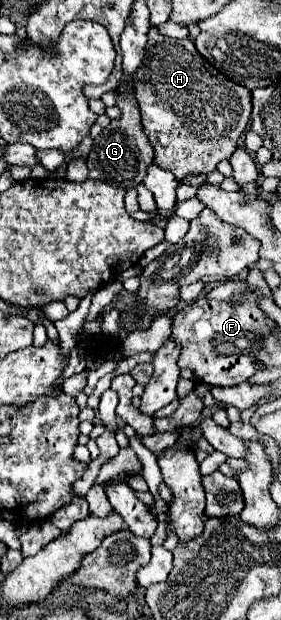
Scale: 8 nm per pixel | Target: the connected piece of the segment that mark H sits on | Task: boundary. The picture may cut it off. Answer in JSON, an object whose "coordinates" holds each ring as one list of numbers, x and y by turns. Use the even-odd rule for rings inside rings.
{"coordinates":[[153,27,149,31,149,41,147,41,147,49,145,49,145,59,143,59,143,65,137,69,135,73,135,97,139,101,139,109,141,109,141,119,143,119,143,127,145,127,145,133,149,137,149,141,155,145,155,161,161,169,167,169,175,175,175,179,183,179,187,173,211,173,215,171,217,163,223,161,223,159,229,159,233,155,233,151,237,149,237,143,239,143,239,137,243,133,243,129,247,127,249,123,249,115,251,115,251,91,229,81,225,75,221,75,197,49,195,49,195,43,191,39,169,39,169,37,163,37,161,33,157,33,157,29]]}

